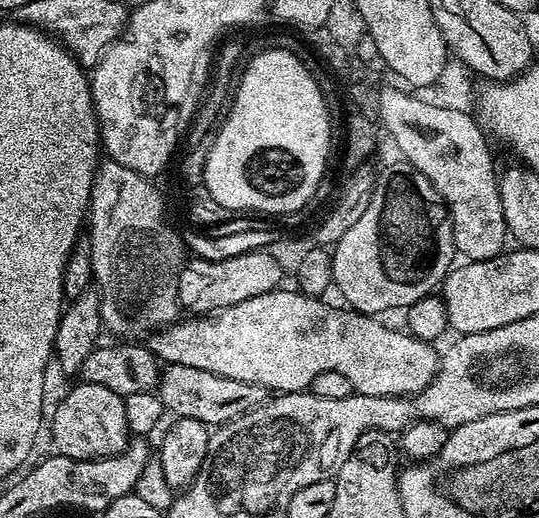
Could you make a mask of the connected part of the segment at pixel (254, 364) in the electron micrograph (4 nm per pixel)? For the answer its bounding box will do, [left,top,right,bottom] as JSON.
[149,289,440,397]

